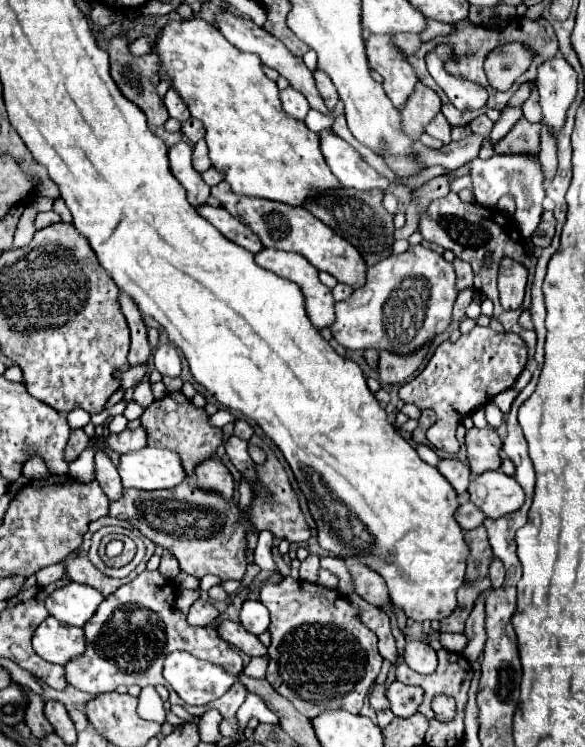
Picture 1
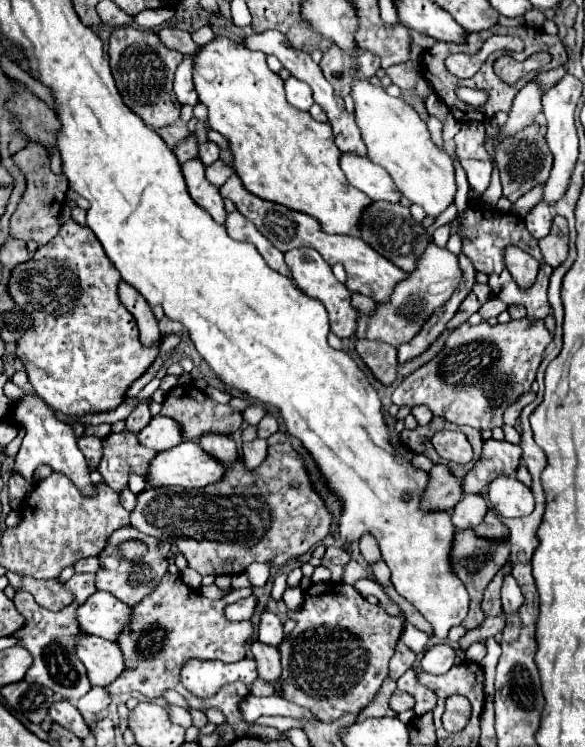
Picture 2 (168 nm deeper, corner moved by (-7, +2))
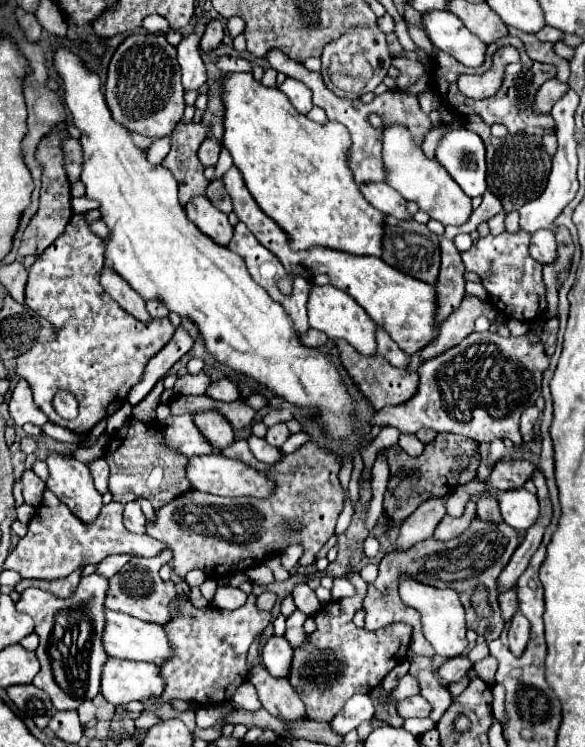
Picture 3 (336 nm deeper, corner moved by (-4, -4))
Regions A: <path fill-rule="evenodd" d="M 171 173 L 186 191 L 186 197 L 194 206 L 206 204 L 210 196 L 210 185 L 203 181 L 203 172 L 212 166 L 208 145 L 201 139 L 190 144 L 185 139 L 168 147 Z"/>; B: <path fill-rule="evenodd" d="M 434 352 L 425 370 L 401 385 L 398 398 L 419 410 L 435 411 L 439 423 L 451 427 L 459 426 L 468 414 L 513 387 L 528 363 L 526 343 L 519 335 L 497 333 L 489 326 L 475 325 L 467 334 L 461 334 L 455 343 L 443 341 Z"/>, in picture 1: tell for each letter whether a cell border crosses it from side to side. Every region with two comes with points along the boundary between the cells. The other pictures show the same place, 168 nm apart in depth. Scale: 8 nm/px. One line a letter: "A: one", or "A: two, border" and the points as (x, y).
A: two, border (192, 144), (191, 164), (201, 174)
B: one

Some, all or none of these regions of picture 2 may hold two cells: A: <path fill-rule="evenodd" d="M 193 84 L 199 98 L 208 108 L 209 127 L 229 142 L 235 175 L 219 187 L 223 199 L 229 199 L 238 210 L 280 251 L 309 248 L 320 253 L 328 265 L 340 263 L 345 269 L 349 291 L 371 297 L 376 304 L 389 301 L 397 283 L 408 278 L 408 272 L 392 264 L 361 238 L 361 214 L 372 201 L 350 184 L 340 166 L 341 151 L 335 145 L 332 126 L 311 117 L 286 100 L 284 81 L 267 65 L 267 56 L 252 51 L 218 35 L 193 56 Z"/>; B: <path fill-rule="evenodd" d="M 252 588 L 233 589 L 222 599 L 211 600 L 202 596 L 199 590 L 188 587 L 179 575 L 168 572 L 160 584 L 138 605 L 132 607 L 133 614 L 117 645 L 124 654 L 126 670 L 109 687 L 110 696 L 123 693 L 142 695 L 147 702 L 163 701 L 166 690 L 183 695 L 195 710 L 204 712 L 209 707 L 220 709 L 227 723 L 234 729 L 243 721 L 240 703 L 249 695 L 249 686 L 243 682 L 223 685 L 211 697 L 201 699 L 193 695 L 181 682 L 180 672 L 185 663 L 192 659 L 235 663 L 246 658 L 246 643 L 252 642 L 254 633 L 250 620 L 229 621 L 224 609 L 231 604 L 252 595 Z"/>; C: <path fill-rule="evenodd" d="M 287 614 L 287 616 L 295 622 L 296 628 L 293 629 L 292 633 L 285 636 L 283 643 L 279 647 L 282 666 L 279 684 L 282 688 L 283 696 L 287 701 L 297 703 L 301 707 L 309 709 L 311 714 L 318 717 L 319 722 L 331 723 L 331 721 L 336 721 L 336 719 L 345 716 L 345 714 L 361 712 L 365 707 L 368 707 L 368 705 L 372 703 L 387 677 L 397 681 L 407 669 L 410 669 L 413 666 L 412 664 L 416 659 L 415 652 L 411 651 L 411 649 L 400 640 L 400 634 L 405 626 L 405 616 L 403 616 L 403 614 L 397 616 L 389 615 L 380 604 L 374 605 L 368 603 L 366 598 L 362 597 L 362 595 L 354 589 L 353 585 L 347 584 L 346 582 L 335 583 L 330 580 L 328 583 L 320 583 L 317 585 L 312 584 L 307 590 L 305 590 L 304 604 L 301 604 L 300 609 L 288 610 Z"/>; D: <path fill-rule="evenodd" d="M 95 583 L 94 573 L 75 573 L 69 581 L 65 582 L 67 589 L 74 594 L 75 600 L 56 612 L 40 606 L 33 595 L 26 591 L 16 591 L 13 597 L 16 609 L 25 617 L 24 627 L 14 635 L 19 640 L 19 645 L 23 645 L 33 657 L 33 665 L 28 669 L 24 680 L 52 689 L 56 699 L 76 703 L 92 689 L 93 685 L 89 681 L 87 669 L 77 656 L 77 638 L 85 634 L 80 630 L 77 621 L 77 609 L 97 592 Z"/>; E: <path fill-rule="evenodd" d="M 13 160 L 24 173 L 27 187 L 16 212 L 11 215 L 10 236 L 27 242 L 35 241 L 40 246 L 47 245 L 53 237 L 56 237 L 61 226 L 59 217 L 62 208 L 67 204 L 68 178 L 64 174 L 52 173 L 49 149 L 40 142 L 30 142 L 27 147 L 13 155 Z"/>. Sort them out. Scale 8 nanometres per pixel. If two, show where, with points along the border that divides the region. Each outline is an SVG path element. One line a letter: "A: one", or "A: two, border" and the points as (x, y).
A: two, border (235, 173), (243, 186), (253, 194), (308, 214), (325, 232), (349, 234), (360, 238)
B: one
C: two, border (399, 640), (396, 642), (395, 649), (388, 662), (388, 676)
D: one
E: one

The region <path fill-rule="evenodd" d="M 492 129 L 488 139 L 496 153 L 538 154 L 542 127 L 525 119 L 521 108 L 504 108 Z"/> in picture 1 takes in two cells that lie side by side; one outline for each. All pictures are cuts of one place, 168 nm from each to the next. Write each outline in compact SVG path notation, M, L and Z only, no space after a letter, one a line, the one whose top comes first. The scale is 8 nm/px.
M506 107L502 110L499 120L492 127L491 134L488 135L491 144L499 141L504 135L509 134L509 131L518 123L518 119L523 116L521 108Z
M524 116L509 131L509 134L493 144L498 154L521 153L538 154L540 145L540 123L530 123Z

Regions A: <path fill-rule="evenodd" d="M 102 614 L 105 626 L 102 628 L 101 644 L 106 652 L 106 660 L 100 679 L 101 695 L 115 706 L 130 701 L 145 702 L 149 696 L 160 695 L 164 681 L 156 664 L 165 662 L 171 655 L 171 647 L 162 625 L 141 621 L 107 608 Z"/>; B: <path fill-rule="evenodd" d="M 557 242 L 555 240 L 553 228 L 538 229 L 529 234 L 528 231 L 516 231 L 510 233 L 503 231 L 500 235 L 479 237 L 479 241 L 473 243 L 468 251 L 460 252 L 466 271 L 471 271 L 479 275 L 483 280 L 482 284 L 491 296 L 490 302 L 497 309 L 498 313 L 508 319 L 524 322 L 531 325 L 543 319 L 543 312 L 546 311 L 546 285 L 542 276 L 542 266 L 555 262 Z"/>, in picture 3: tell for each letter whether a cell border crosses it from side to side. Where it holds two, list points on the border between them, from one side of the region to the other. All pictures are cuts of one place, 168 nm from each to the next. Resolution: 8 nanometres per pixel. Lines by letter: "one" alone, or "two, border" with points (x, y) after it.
A: two, border (106, 656), (112, 655), (118, 658), (145, 660), (155, 664)
B: two, border (530, 234), (528, 252), (542, 265)

